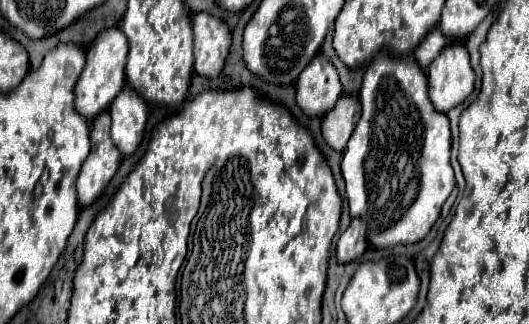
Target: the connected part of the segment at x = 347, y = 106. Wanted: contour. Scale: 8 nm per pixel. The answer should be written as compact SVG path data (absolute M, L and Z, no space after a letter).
M342 96L338 104L322 120L322 136L326 144L342 152L358 122L358 100L354 96Z

